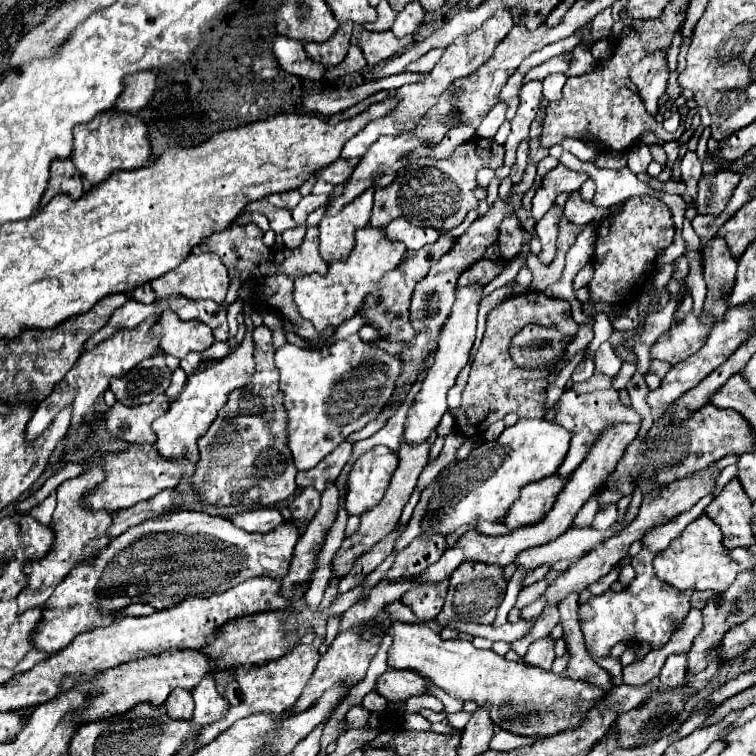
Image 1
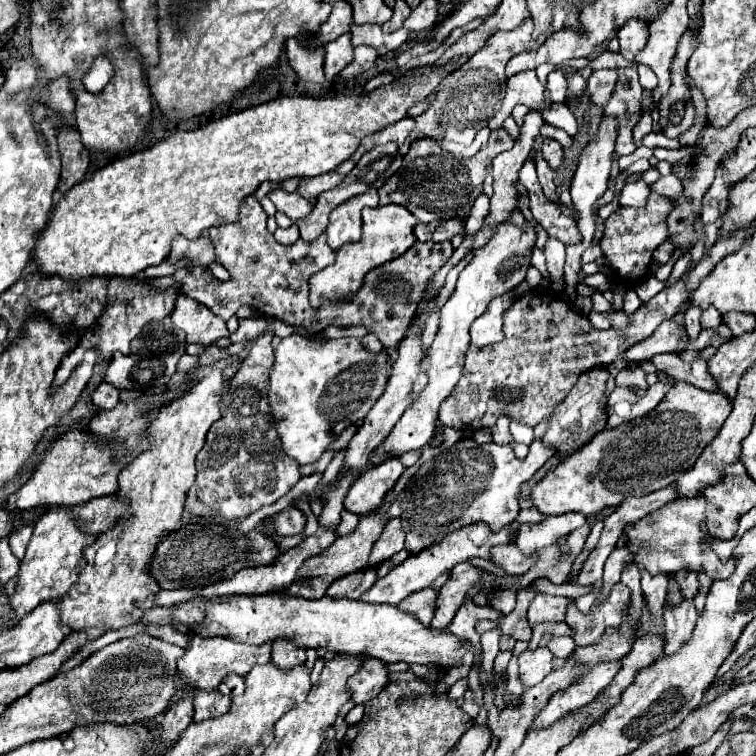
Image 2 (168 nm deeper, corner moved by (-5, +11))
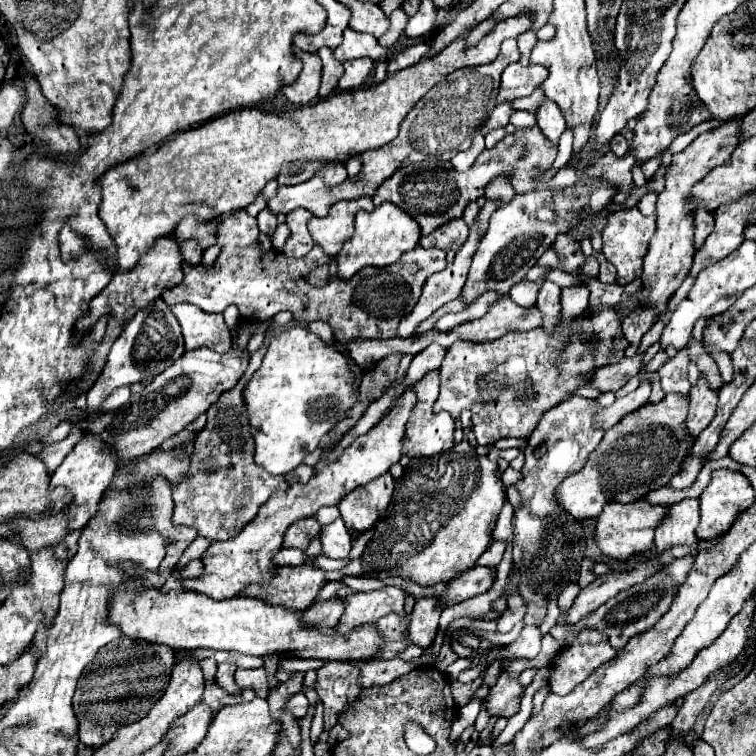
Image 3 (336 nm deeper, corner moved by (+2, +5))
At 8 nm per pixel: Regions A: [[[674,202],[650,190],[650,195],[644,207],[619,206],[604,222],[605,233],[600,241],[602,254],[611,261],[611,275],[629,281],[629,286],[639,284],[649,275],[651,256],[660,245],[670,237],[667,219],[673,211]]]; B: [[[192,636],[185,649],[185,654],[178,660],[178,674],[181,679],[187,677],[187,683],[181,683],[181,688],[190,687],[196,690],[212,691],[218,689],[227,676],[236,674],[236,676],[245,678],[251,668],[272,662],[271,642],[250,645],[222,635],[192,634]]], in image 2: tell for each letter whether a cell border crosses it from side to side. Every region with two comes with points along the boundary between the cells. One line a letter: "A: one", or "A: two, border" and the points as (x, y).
A: one
B: one

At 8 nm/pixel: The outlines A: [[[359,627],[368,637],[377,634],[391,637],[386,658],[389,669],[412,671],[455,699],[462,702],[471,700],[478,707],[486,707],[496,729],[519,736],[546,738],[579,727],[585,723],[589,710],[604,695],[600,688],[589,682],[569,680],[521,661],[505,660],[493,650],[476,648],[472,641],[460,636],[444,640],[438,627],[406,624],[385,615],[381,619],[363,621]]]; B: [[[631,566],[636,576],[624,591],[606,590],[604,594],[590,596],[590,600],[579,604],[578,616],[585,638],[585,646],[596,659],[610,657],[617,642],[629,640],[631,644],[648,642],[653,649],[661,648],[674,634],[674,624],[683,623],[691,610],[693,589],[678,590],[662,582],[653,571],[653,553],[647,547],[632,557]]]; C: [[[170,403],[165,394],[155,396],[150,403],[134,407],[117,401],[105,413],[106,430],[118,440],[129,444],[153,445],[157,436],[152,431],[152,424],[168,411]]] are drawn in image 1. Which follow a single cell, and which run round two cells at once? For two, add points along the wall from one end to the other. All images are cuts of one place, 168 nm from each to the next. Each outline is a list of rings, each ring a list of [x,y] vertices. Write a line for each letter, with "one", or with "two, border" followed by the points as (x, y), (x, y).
A: one
B: one
C: one

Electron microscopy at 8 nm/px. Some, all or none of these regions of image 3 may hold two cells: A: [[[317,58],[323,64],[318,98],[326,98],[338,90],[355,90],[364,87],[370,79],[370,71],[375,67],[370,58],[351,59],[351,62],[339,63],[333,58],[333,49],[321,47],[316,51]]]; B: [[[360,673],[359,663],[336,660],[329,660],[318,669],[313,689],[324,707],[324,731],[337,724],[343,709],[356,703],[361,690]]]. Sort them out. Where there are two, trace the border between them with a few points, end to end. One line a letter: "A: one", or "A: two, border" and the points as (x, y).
A: two, border (343, 64), (343, 72), (337, 82), (338, 88)
B: one

